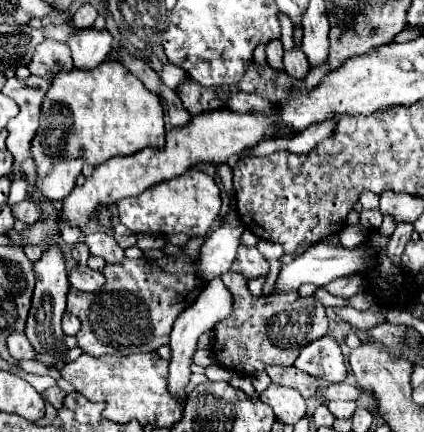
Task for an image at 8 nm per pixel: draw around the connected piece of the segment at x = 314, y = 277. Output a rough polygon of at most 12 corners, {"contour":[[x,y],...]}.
{"contour":[[312,245],[284,265],[272,293],[364,269],[362,251]]}

